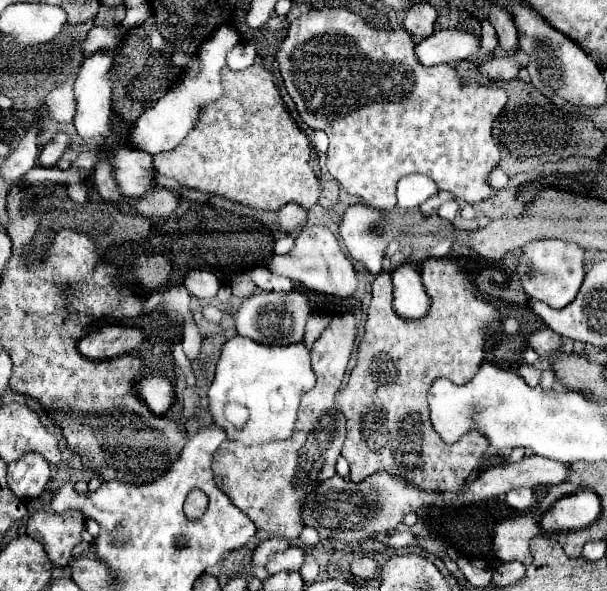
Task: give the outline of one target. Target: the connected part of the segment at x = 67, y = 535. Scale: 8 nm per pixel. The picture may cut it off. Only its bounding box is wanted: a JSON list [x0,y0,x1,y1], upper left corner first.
[26,510,84,567]

